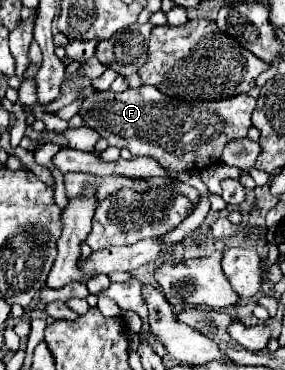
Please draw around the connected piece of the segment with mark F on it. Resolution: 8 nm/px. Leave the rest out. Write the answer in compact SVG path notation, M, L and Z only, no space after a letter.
M140 86L140 88L130 88L126 92L96 92L90 98L84 100L80 116L86 120L86 126L96 130L102 138L108 140L110 146L116 148L128 148L134 156L152 156L156 158L162 166L168 170L204 170L216 162L220 162L222 150L228 142L244 138L248 130L252 128L252 110L256 106L256 100L250 94L240 94L228 100L218 100L218 102L184 102L170 98L162 94L154 86Z

